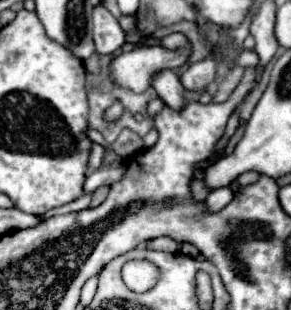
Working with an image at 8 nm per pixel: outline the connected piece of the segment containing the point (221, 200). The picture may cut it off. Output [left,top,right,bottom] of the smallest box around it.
[206,187,232,211]

